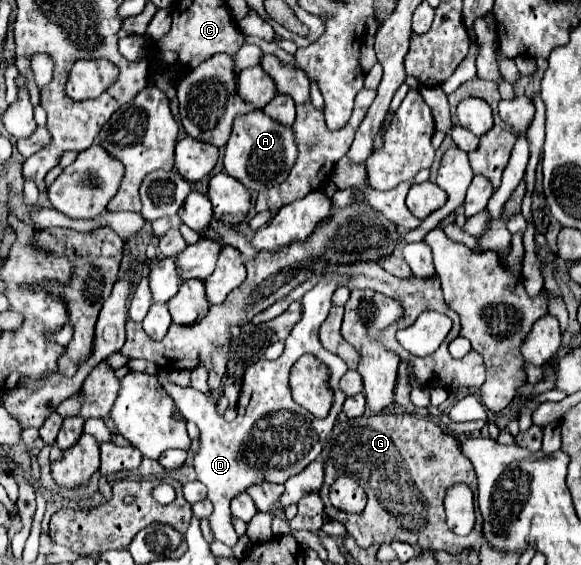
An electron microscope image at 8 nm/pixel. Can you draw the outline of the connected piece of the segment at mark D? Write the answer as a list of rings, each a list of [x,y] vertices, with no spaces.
[[[320,278],[318,284],[308,294],[304,294],[302,320],[294,326],[294,330],[286,338],[284,354],[278,360],[262,358],[246,370],[238,398],[238,416],[232,422],[226,422],[219,416],[217,404],[210,401],[205,394],[198,392],[192,386],[178,386],[168,382],[166,370],[158,372],[158,382],[172,396],[178,410],[184,414],[186,420],[196,422],[196,426],[200,428],[200,448],[194,456],[194,470],[196,470],[196,480],[200,480],[208,488],[208,498],[214,506],[214,512],[208,516],[214,540],[220,540],[228,546],[234,546],[238,542],[238,534],[232,526],[232,516],[230,516],[230,500],[238,496],[238,492],[244,492],[246,488],[262,480],[272,484],[284,484],[288,476],[294,476],[296,472],[302,472],[308,464],[312,464],[324,448],[326,432],[330,432],[340,412],[332,408],[330,414],[324,420],[320,420],[314,418],[310,412],[302,412],[302,408],[296,406],[298,418],[294,418],[294,400],[290,396],[288,376],[290,368],[302,354],[314,354],[330,368],[330,386],[334,390],[338,388],[338,380],[348,368],[332,352],[326,352],[326,348],[318,340],[318,328],[326,320],[332,304],[328,300],[332,298],[338,286],[340,282],[336,278],[334,280]]]

